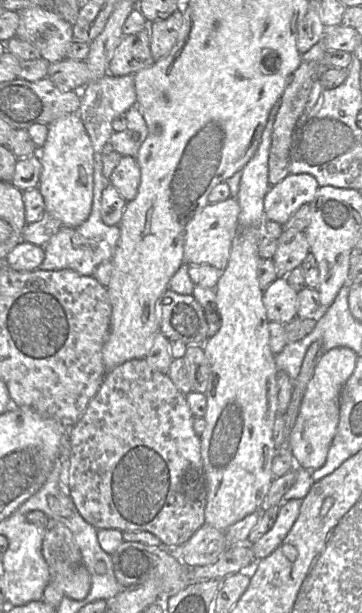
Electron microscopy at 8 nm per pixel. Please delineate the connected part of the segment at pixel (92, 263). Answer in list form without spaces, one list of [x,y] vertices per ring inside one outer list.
[[[94,166],[93,197],[89,217],[77,227],[61,226],[58,232],[44,246],[41,246],[45,256],[38,267],[39,270],[71,269],[80,275],[92,276],[100,263],[111,261],[120,237],[120,229],[118,225],[106,225],[101,218],[102,192],[109,184],[102,169]]]

